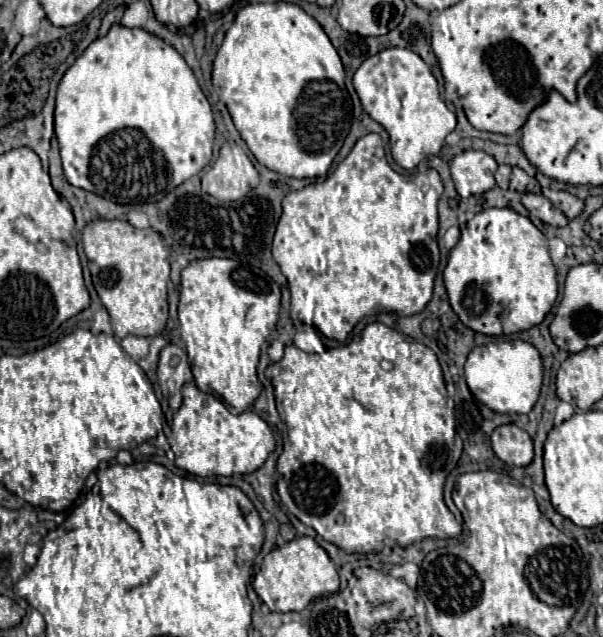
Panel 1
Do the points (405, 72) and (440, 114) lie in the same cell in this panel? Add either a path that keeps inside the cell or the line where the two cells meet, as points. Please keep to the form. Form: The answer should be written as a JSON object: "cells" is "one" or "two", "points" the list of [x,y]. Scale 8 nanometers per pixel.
{"cells":"one","points":[[410,102],[410,120],[431,114]]}

